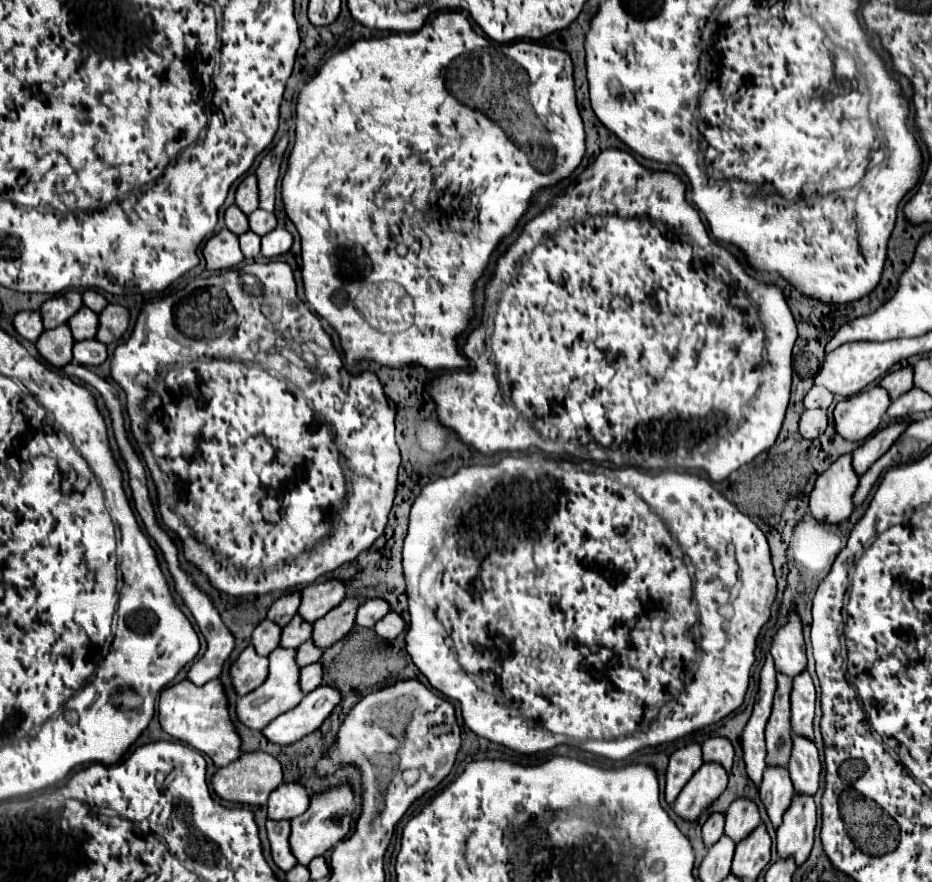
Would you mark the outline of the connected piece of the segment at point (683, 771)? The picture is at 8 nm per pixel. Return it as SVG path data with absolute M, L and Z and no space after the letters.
M689 743L685 749L677 749L667 767L667 785L665 785L665 799L673 803L679 795L683 785L693 777L693 773L703 765L703 753L699 743Z

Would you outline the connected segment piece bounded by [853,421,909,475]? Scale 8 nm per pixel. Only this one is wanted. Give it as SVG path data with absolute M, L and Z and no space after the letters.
M907 421L891 423L889 427L881 429L873 437L869 437L861 447L857 447L853 451L853 467L855 467L855 471L859 471L859 475L863 475L899 439L899 435L907 429L907 425L909 425Z

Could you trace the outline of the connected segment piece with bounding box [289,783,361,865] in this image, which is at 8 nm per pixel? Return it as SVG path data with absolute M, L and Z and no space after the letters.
M341 783L337 787L313 793L309 809L303 815L291 819L289 843L291 843L291 851L297 857L297 861L303 865L309 865L311 859L325 855L339 841L343 841L349 835L351 821L355 819L355 815L359 811L361 811L361 805L357 803L357 795L355 795L351 783Z

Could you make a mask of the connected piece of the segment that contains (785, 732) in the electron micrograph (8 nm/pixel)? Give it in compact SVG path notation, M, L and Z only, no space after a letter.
M777 673L777 691L773 701L773 713L769 717L765 739L767 739L767 763L787 765L791 757L791 683L793 679L785 673Z

